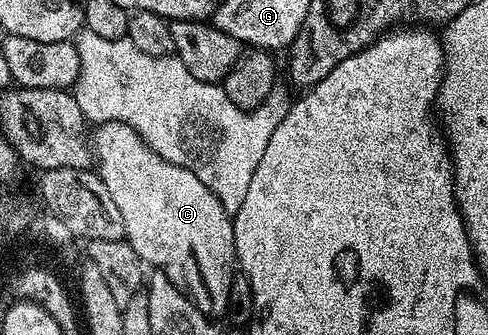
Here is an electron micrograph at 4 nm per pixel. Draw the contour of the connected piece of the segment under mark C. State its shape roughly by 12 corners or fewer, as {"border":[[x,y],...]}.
{"border":[[97,124],[124,239],[203,316],[228,311],[232,216],[130,126]]}

